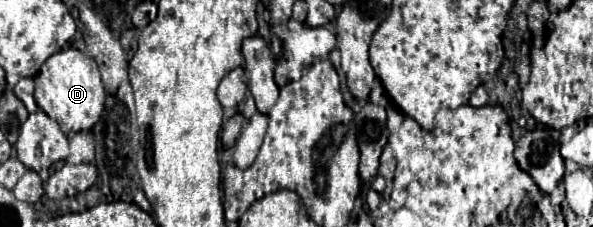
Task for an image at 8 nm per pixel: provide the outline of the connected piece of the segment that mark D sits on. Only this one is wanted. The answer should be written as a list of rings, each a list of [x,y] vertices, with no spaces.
[[[72,47],[54,53],[42,63],[38,77],[34,79],[34,99],[50,119],[58,121],[64,133],[80,133],[92,129],[98,123],[104,103],[104,87],[100,81],[98,65]]]

